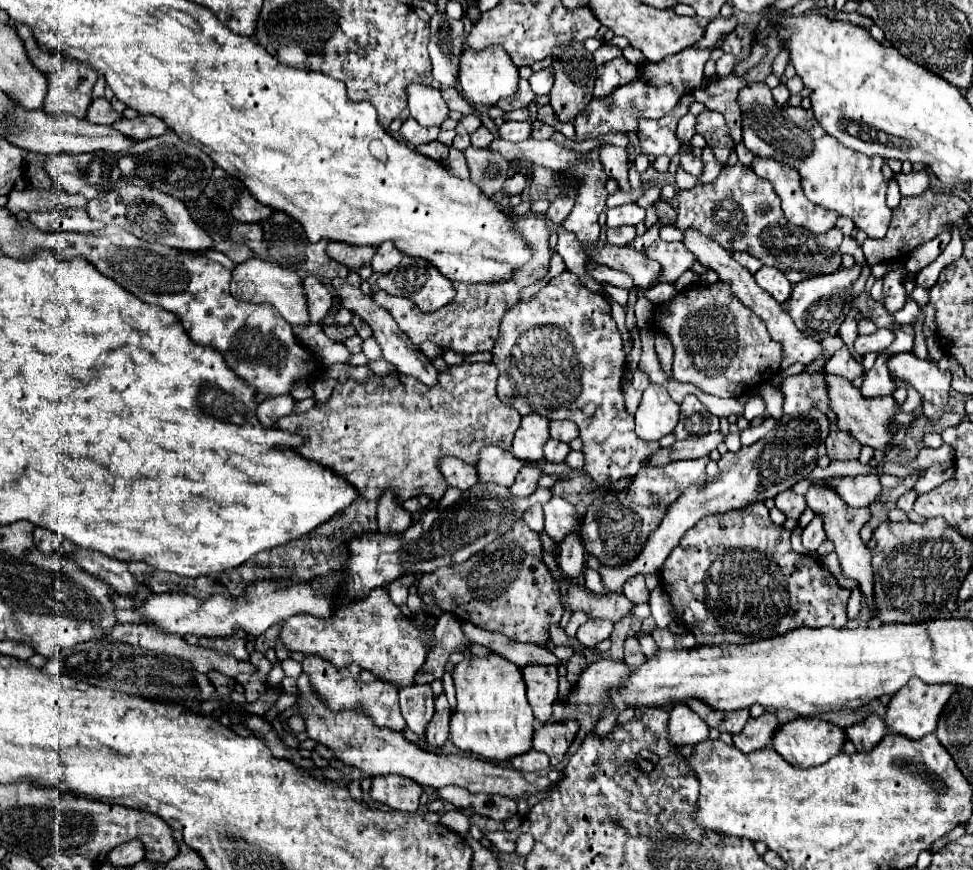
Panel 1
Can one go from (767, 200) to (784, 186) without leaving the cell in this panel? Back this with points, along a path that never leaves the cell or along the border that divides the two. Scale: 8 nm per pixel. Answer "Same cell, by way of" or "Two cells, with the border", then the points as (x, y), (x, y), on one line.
Two cells, with the border (751, 167), (755, 174), (771, 183), (773, 190), (779, 195), (785, 216), (793, 224), (817, 234), (827, 233), (836, 227)

